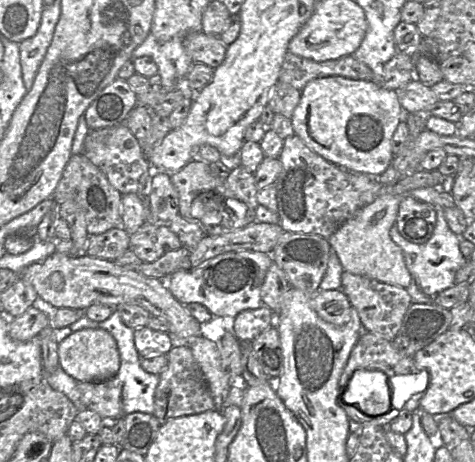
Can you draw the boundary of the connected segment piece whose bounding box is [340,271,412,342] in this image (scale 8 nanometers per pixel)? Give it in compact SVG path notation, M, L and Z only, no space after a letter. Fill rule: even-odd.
M344 271L341 276L341 289L351 306L357 311L362 332L371 332L392 342L401 327L403 318L412 304L406 288L389 285L364 276Z

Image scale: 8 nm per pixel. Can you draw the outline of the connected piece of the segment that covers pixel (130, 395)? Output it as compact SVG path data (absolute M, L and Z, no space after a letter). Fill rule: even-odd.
M114 309L112 315L102 322L96 322L83 315L71 326L72 332L84 328L107 330L116 340L120 354L120 368L115 378L122 384L122 408L125 415L133 412L143 412L154 414L154 396L156 387L160 381L159 374L151 374L143 369L140 364L140 354L138 353L135 342L135 330L128 327L121 319L119 312Z

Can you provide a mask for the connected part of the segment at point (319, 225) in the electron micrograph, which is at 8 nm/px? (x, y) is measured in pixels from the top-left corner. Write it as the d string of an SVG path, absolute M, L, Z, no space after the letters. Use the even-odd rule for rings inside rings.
M297 135L284 140L279 159L282 171L276 181L276 199L280 226L284 231L317 234L328 239L362 207L372 203L379 195L381 184L376 176L349 171L325 160L312 151Z

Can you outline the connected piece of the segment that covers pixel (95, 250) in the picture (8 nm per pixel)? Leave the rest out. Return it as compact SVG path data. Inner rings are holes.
M117 226L102 234L89 236L86 255L114 261L130 249L130 235Z

